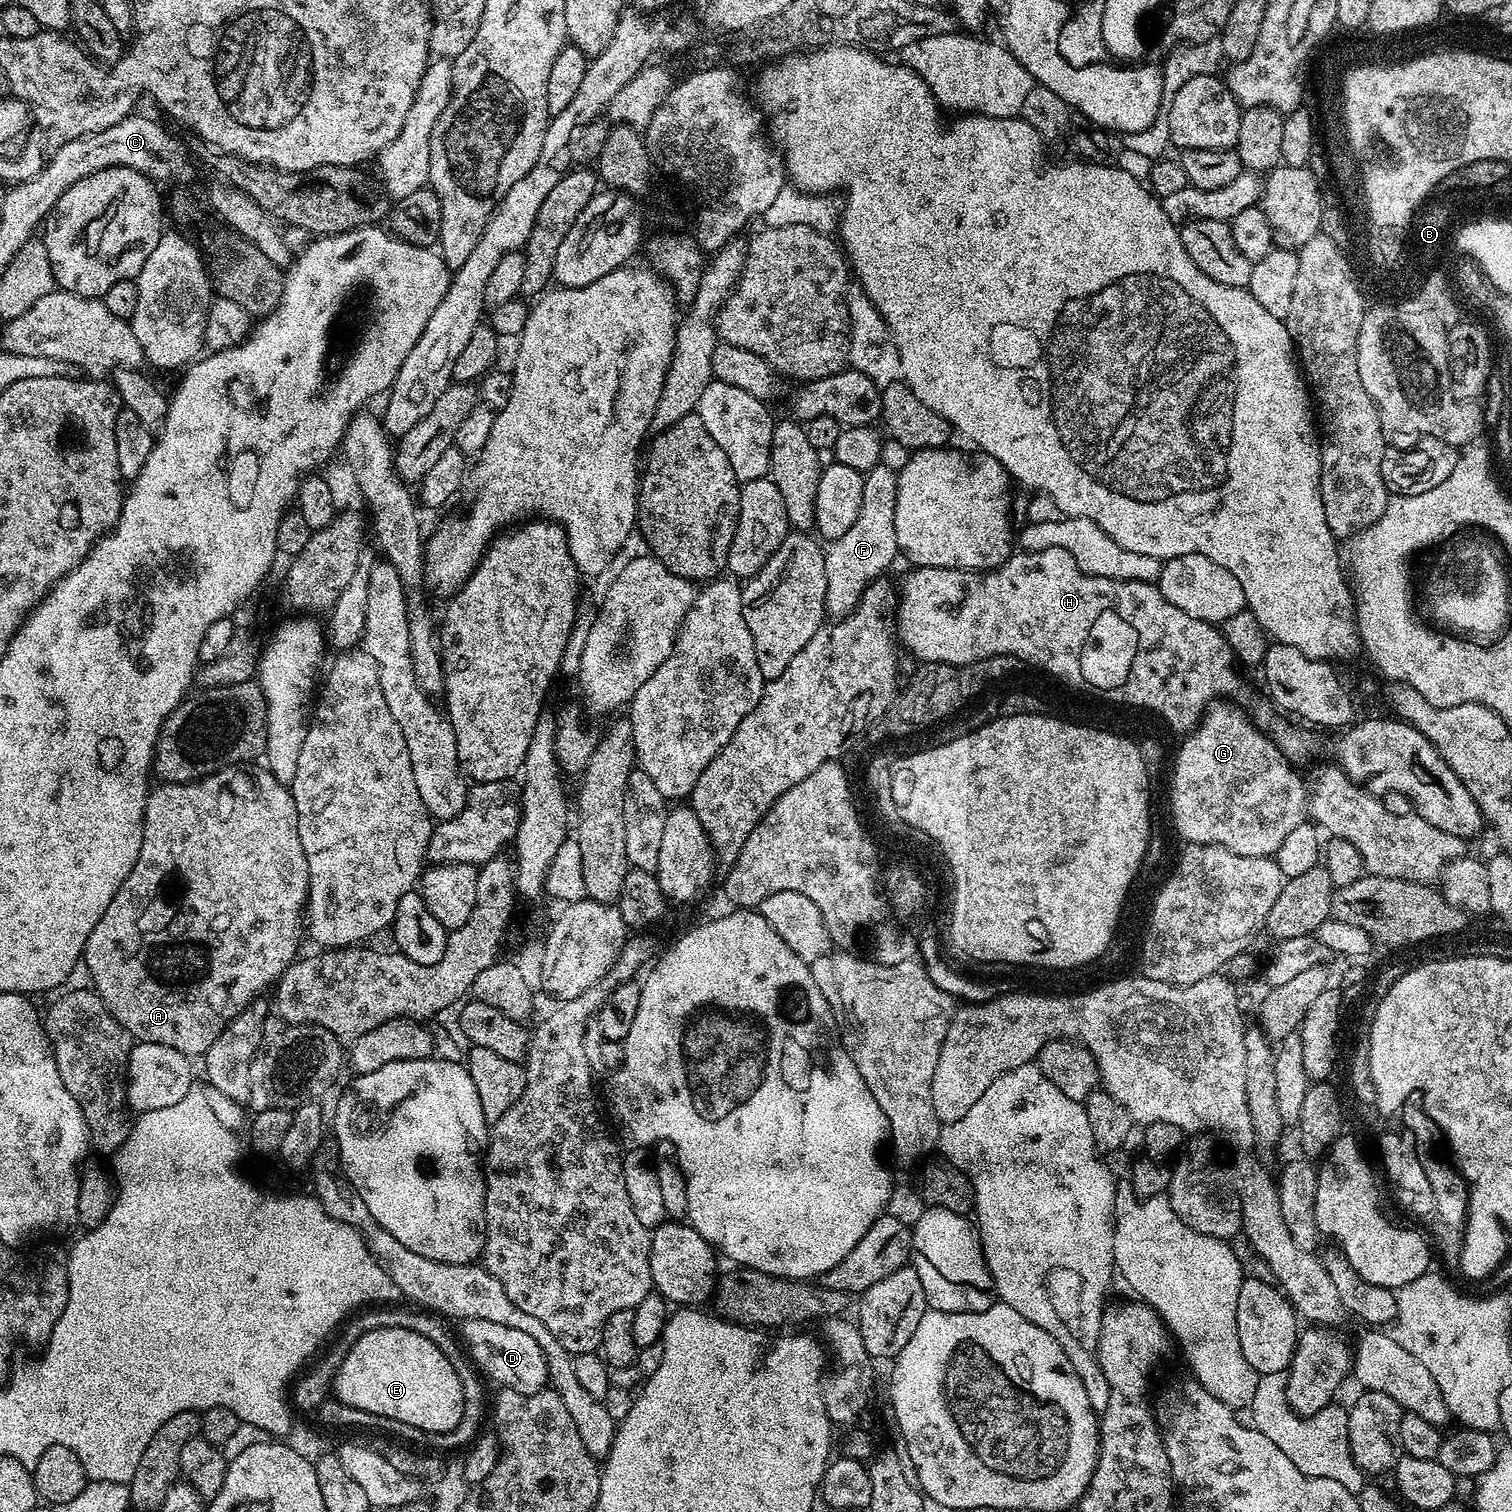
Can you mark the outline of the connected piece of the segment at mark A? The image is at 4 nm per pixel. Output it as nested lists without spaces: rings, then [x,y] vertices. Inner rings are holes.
[[[229,766],[220,768],[213,776],[203,776],[200,780],[195,780],[189,784],[165,784],[161,783],[160,788],[153,787],[148,794],[148,801],[144,807],[144,837],[142,838],[142,850],[138,862],[134,866],[134,870],[130,870],[130,874],[126,878],[126,882],[122,882],[122,886],[114,894],[114,898],[110,902],[110,906],[106,906],[106,914],[102,914],[102,918],[98,918],[98,922],[94,926],[94,930],[90,934],[90,938],[84,947],[84,955],[82,963],[88,967],[88,973],[92,979],[91,987],[95,993],[100,996],[102,1002],[105,1003],[106,1010],[121,1024],[122,1027],[132,1037],[133,1041],[144,1041],[146,1043],[162,1043],[163,1046],[173,1047],[174,1050],[180,1051],[189,1058],[200,1058],[206,1050],[210,1050],[210,1046],[214,1046],[214,1038],[218,1038],[218,1034],[222,1034],[222,1030],[226,1030],[226,1026],[234,1017],[236,1017],[243,1008],[248,1007],[253,1000],[263,997],[264,991],[271,989],[273,985],[279,981],[286,969],[297,959],[296,951],[300,948],[300,932],[306,928],[306,905],[308,903],[308,863],[306,862],[306,854],[302,850],[302,838],[298,838],[298,810],[294,806],[294,798],[292,797],[289,785],[278,782],[278,778],[274,778],[272,773],[267,770],[261,772],[247,772],[244,766]],[[176,880],[180,883],[180,897],[177,900],[171,900],[164,891],[172,888],[176,884]]]

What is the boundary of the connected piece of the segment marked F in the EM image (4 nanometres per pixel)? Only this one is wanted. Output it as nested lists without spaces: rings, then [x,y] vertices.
[[[882,463],[864,473],[862,486],[862,510],[854,518],[854,526],[842,534],[842,538],[831,541],[824,552],[826,562],[825,613],[829,617],[848,616],[860,605],[860,596],[868,585],[881,579],[884,572],[895,562],[900,547],[894,534],[894,506],[898,502],[898,472]]]

